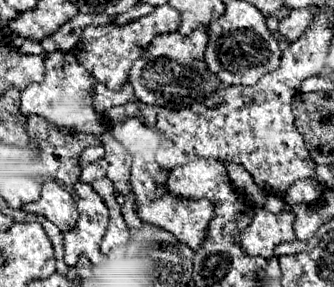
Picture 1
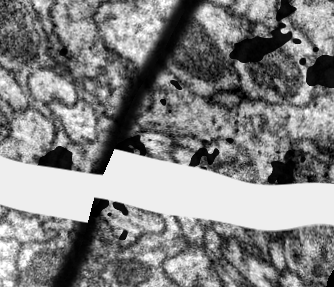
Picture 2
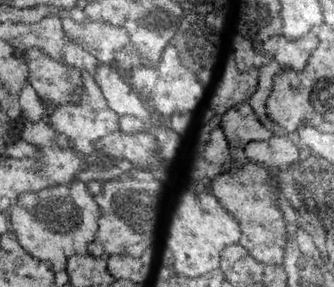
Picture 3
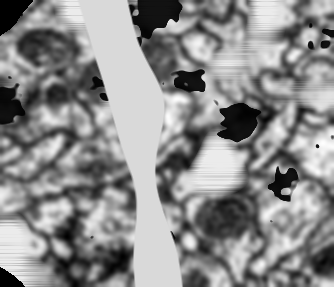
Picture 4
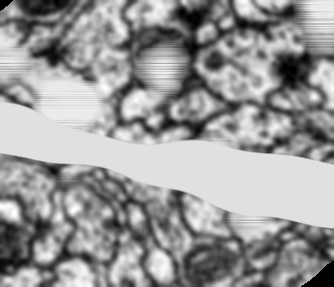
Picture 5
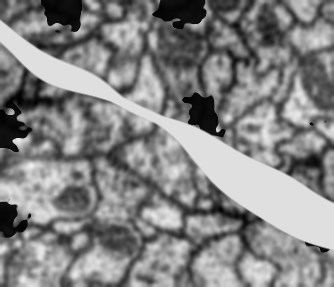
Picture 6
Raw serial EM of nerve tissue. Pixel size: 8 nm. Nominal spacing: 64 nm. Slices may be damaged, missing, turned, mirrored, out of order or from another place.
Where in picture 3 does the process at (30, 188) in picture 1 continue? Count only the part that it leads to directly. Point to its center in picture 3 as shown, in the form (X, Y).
(278, 153)

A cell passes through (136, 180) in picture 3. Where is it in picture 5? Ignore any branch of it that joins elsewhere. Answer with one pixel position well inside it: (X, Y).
(161, 43)

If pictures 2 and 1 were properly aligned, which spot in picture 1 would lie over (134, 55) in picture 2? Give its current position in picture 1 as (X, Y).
(65, 120)

